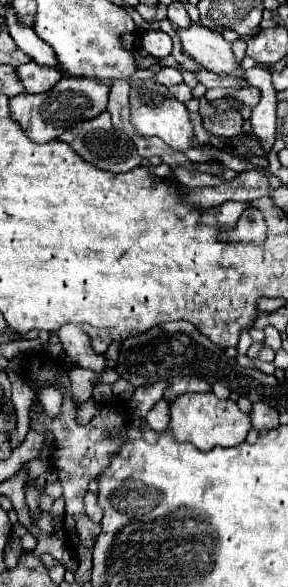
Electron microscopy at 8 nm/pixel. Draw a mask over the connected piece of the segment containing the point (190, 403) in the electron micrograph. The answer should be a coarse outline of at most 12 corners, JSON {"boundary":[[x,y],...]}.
{"boundary":[[212,392],[170,404],[178,442],[208,452],[238,446],[252,428],[234,400]]}

